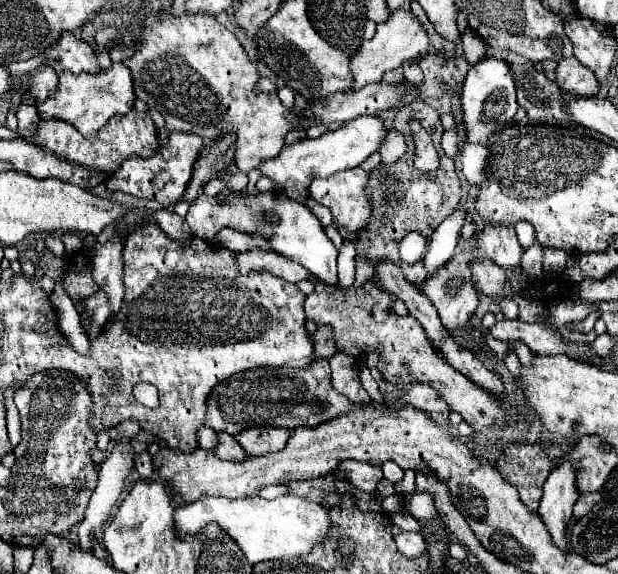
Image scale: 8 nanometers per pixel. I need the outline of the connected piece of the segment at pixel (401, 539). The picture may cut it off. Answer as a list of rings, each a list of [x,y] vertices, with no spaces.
[[[400,532],[394,538],[394,542],[396,542],[398,550],[408,558],[416,558],[426,552],[426,542],[420,532]]]

